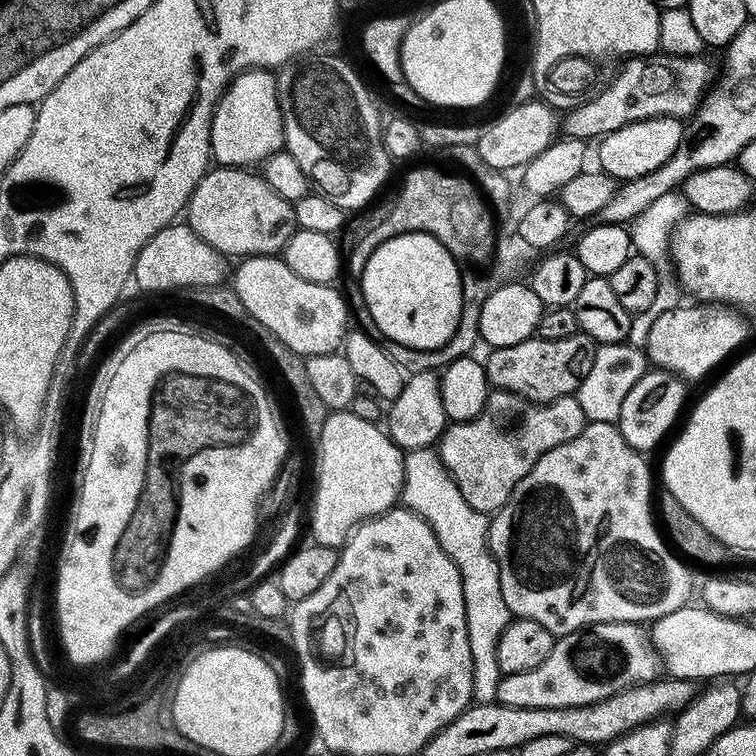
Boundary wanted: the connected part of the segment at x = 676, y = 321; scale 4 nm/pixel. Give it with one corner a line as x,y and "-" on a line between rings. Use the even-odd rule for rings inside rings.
723,303
700,304
691,306
690,309
670,309
654,322
650,330
646,347
647,359
657,369
673,373
685,381
700,380
743,342
744,324
740,321
739,314
739,311

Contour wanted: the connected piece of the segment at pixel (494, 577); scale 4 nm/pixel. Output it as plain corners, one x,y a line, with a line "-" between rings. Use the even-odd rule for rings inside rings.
442,480
442,488
432,488
432,490
405,490
401,489
400,498
403,505
409,511
416,512
423,517
425,521
431,526
432,532
439,540
444,553
454,562
459,568
459,574
464,579
464,613
470,618
475,617
475,612
485,612
486,615
492,616
496,612
496,617
493,618
489,624
479,624
476,618
469,619
468,622
468,641
470,642
470,650
473,657
480,658
480,656
488,656
488,658
495,657
496,647
500,641
500,635
506,630
508,625
510,613
506,602
502,598
502,590
500,589
500,567
498,566
495,557
488,547
488,525
490,523
489,517
482,512
474,511
465,498
458,491
456,481
444,482

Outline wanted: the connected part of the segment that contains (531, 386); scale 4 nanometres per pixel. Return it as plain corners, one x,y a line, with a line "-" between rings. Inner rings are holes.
573,334
559,340
533,338
509,348
497,348
486,360
488,379
496,382
499,376
504,376
503,387
517,397
525,396
528,402
547,402
570,396
577,391
581,377
588,371
590,348
587,346
579,335

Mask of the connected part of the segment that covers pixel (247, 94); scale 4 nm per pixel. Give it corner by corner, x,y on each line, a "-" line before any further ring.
253,68
232,79
216,103
216,113
212,115
210,142
212,143
211,159
225,168
248,168
267,161
269,156
281,151
285,145
283,114
279,109
279,95
276,93
277,77
271,71

